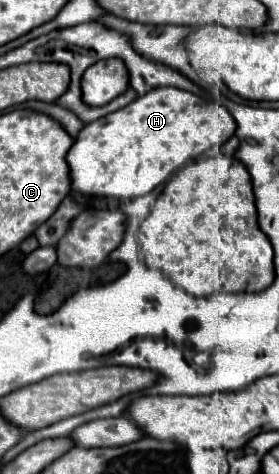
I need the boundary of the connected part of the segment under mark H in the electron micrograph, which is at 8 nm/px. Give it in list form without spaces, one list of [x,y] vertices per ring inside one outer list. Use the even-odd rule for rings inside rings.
[[[172,86],[154,88],[148,94],[138,96],[128,106],[86,124],[78,132],[70,152],[66,154],[72,192],[78,192],[82,196],[102,196],[102,198],[116,198],[116,200],[144,196],[152,192],[158,184],[162,184],[184,162],[204,154],[212,146],[224,144],[234,134],[234,128],[236,128],[234,118],[224,106],[206,102],[186,90],[178,90]]]

